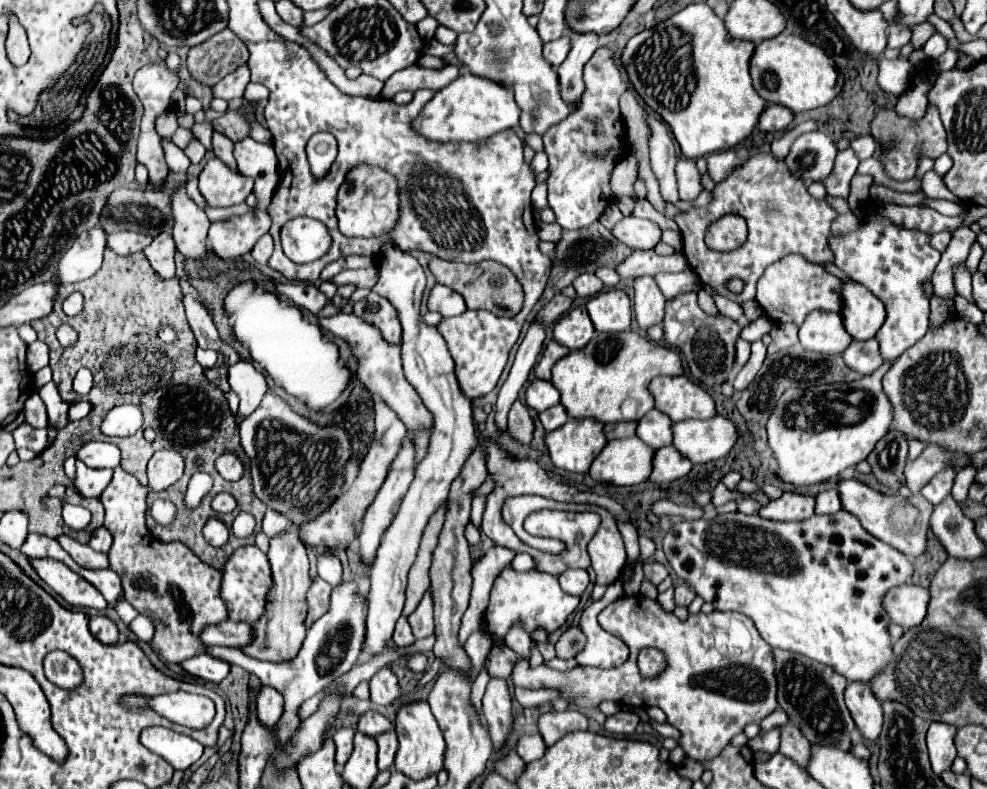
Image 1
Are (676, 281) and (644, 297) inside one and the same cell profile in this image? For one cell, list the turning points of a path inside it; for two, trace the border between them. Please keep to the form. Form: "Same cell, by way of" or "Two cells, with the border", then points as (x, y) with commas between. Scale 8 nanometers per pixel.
Two cells, with the border (655, 277), (656, 283), (658, 283), (659, 288), (661, 289), (661, 292), (663, 293), (663, 296), (665, 296), (666, 300)

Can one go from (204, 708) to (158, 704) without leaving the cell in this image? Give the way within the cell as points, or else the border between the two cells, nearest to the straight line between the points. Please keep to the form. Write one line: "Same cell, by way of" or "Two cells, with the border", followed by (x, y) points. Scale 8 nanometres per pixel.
Same cell, by way of (181, 709)

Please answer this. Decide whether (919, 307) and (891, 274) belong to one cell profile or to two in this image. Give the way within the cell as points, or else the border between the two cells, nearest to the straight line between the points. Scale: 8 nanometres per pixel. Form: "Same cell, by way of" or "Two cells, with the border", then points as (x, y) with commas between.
Same cell, by way of (906, 287)

